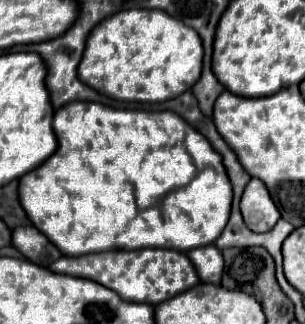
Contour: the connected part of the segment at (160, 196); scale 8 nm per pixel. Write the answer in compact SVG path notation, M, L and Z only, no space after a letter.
M72 102L66 104L66 108L60 108L54 116L54 132L58 138L58 150L50 156L50 160L36 170L28 172L18 186L20 202L32 220L32 224L60 248L62 254L68 256L82 256L90 252L104 252L104 250L138 250L138 248L172 248L188 252L188 248L198 248L204 244L214 244L220 232L224 230L228 216L230 216L230 204L232 204L232 184L226 174L226 168L222 164L222 156L208 144L208 140L190 126L184 118L180 118L176 112L146 112L146 110L114 110L104 104L96 102Z

